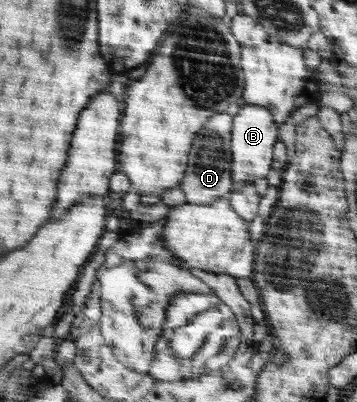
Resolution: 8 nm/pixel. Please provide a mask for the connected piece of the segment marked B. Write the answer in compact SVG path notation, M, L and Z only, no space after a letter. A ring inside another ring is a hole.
M245 104L234 117L233 124L233 186L244 187L258 178L264 178L271 170L276 132L273 113L269 108Z

